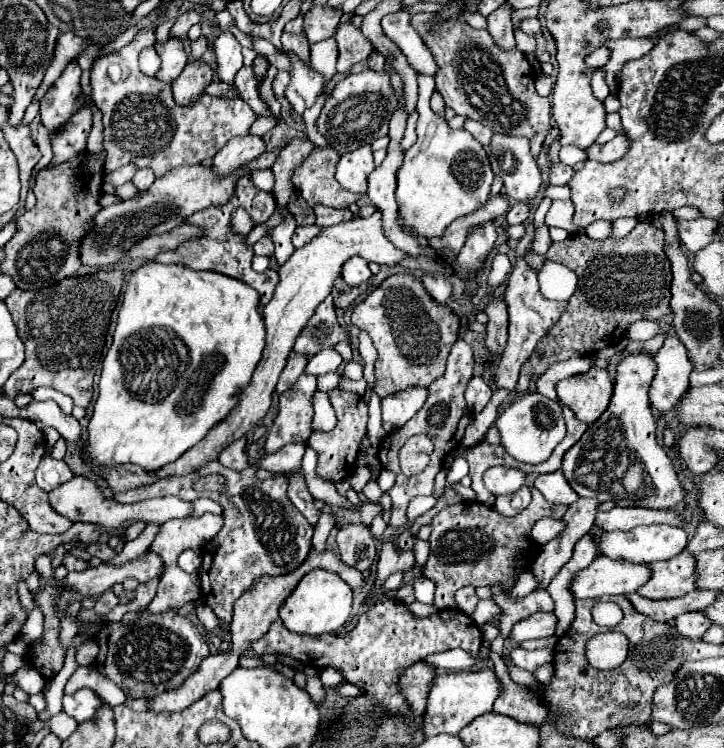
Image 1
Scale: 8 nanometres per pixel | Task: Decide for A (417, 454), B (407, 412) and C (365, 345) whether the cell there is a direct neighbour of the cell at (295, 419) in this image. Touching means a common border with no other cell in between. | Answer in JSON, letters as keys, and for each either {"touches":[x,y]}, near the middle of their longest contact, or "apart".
{"A":"apart","B":"apart","C":"apart"}

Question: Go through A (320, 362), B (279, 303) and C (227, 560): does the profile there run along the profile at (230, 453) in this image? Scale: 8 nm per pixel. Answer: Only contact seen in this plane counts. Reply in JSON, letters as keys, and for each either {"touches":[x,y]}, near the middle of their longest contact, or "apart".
{"A":"apart","B":{"touches":[231,442]},"C":{"touches":[231,469]}}

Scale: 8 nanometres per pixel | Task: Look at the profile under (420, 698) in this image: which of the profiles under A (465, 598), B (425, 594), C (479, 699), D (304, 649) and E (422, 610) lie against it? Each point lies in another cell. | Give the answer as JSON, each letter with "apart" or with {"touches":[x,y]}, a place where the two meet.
{"A":"apart","B":"apart","C":{"touches":[427,697]},"D":{"touches":[402,689]},"E":"apart"}

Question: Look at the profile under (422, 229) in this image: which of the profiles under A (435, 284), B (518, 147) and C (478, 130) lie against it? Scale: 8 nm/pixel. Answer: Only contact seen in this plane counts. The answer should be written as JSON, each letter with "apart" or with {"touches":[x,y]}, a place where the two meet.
{"A":"apart","B":{"touches":[491,166]},"C":{"touches":[476,140]}}

